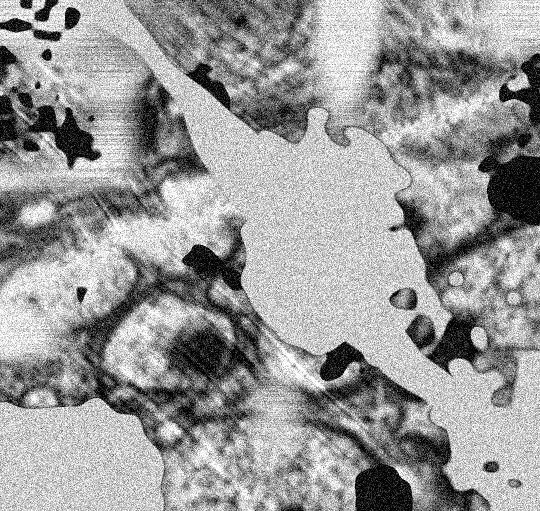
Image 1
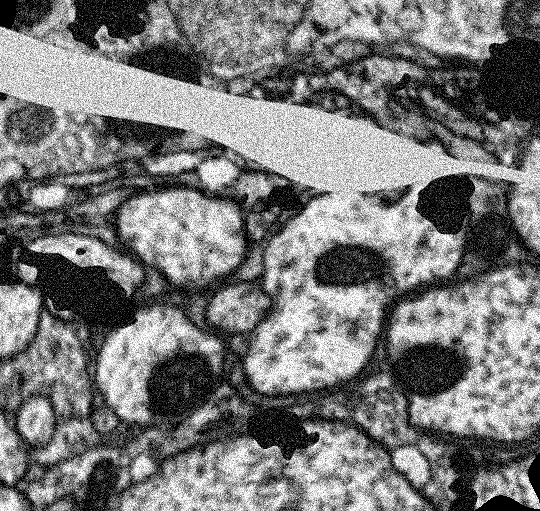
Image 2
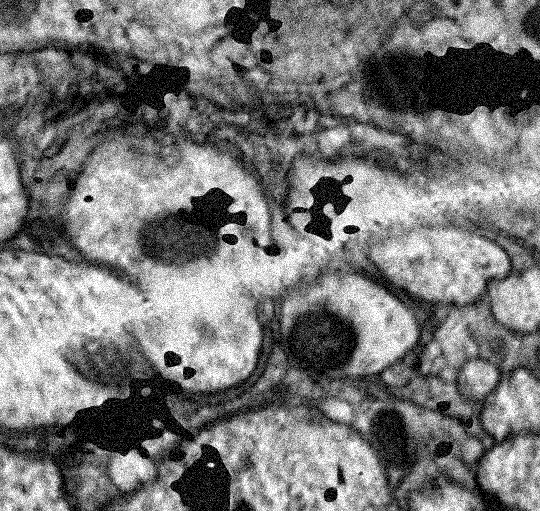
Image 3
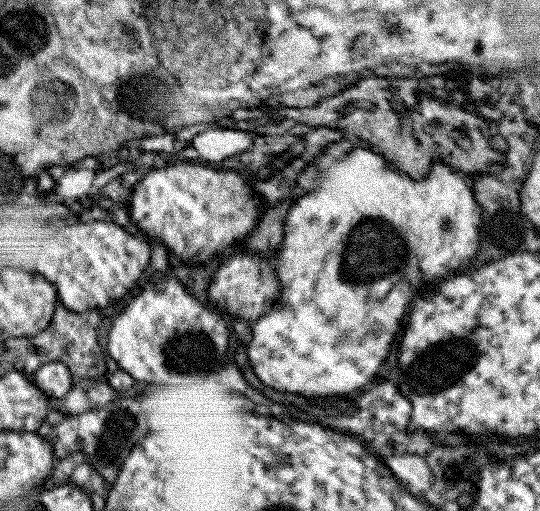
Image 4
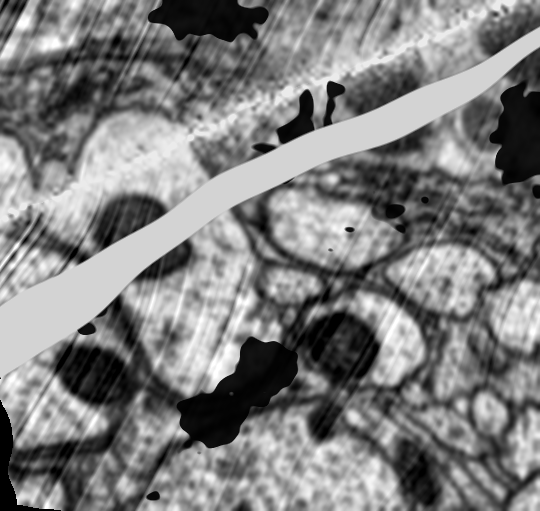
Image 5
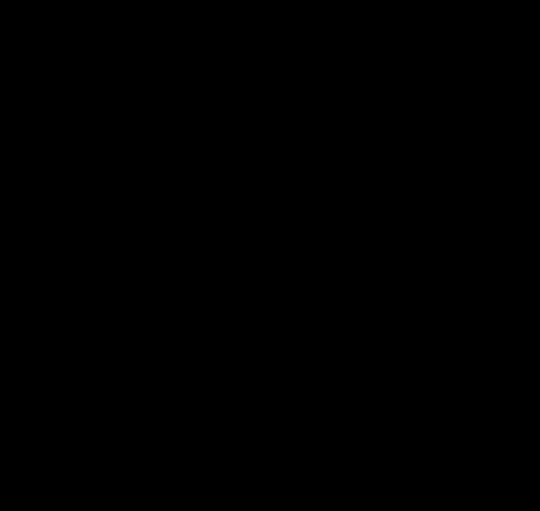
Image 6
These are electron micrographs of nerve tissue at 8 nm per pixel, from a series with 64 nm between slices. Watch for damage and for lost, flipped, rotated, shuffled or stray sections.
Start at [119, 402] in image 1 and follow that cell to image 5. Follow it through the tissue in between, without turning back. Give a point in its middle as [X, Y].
[412, 394]

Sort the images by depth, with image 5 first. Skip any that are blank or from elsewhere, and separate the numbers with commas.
5, 3, 2, 4, 1

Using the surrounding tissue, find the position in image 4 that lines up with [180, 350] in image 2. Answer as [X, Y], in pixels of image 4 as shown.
[186, 321]

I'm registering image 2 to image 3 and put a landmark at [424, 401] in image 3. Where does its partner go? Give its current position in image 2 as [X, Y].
[79, 447]

